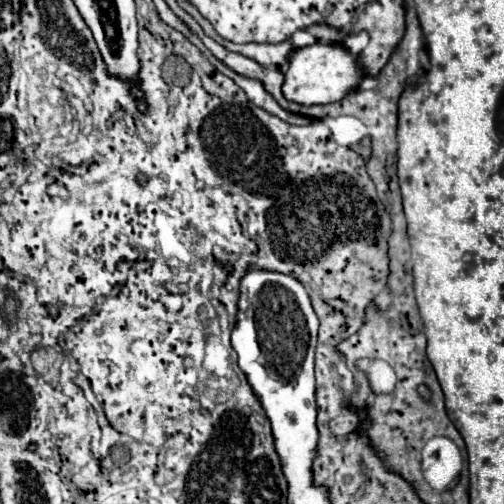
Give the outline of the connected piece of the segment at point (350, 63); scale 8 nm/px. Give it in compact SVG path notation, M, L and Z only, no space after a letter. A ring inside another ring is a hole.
M314 43L290 53L288 71L284 73L284 83L282 83L282 95L288 101L300 103L300 105L334 103L346 97L352 89L356 89L362 77L364 77L364 71L358 57L350 55L340 45Z

